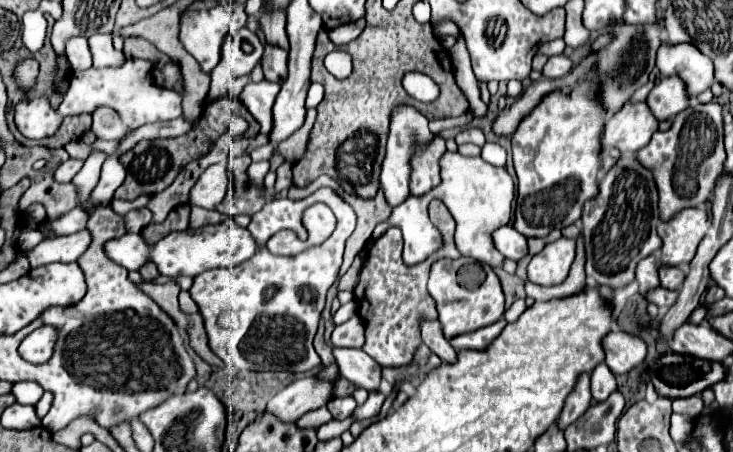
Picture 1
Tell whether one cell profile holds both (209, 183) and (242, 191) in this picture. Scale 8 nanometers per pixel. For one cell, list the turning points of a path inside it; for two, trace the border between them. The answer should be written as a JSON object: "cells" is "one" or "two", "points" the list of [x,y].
{"cells":"two","points":[[217,210],[220,203],[226,199],[228,190],[232,186],[231,172],[229,171],[227,163]]}

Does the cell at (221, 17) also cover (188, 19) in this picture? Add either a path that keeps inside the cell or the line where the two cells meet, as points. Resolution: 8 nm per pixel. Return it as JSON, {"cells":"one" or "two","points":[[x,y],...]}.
{"cells":"one","points":[[200,21]]}

